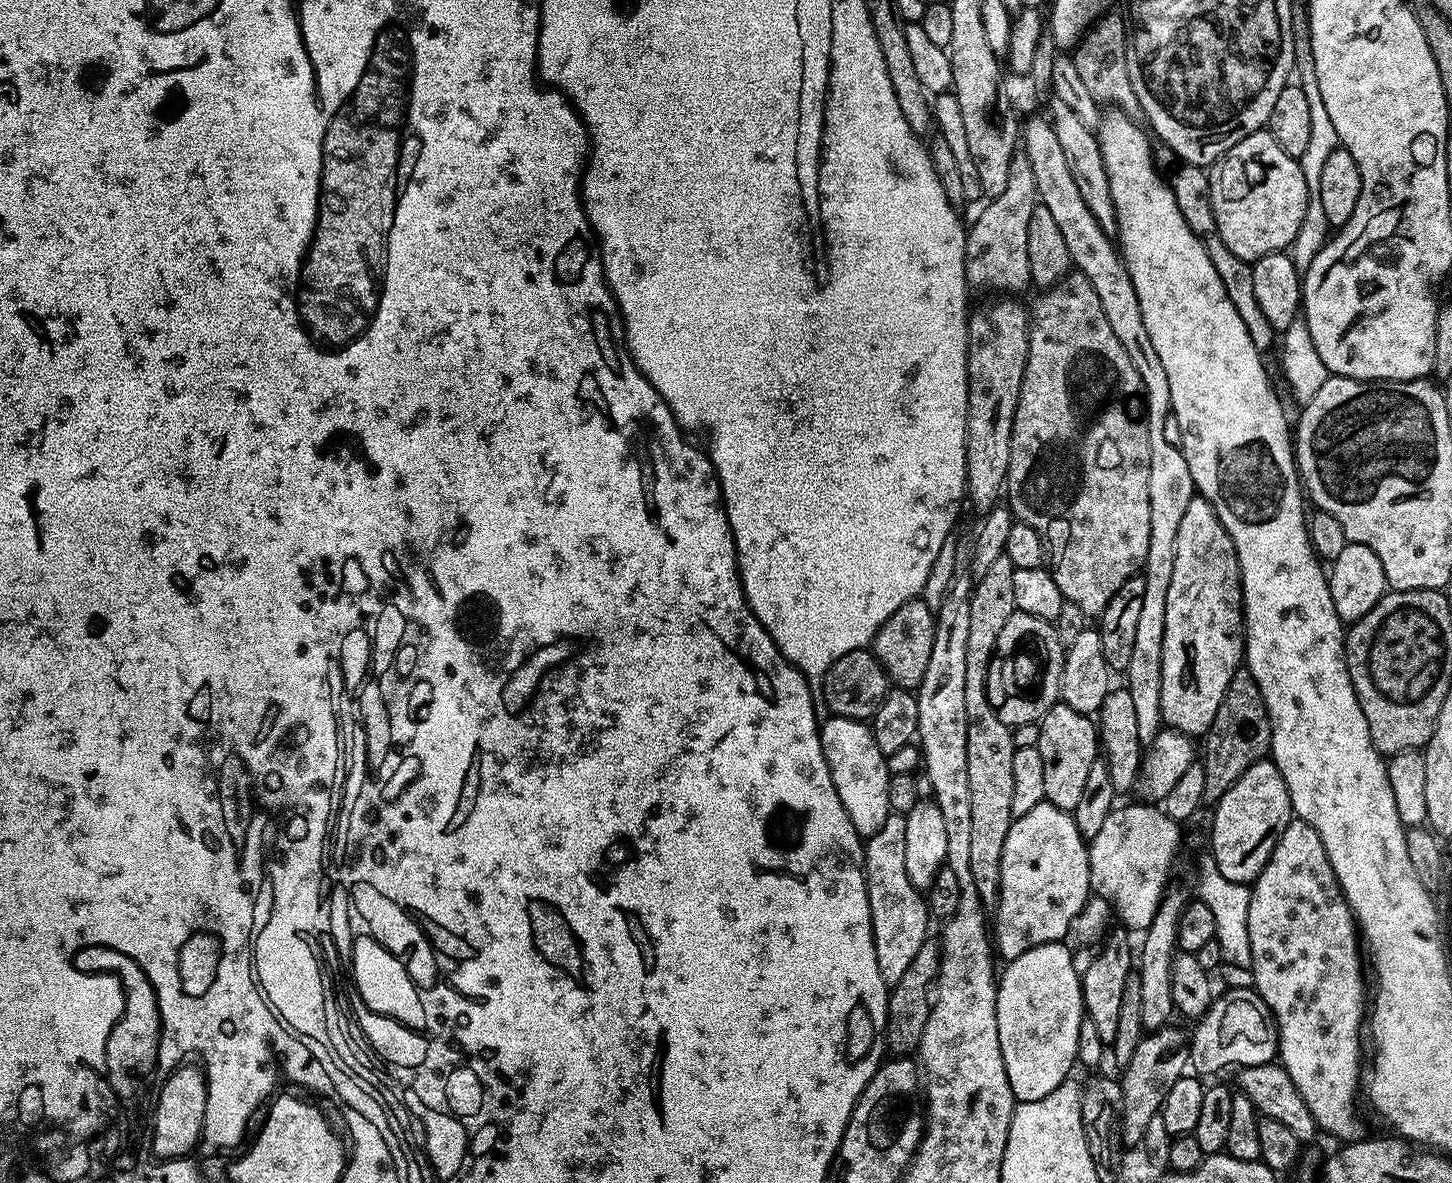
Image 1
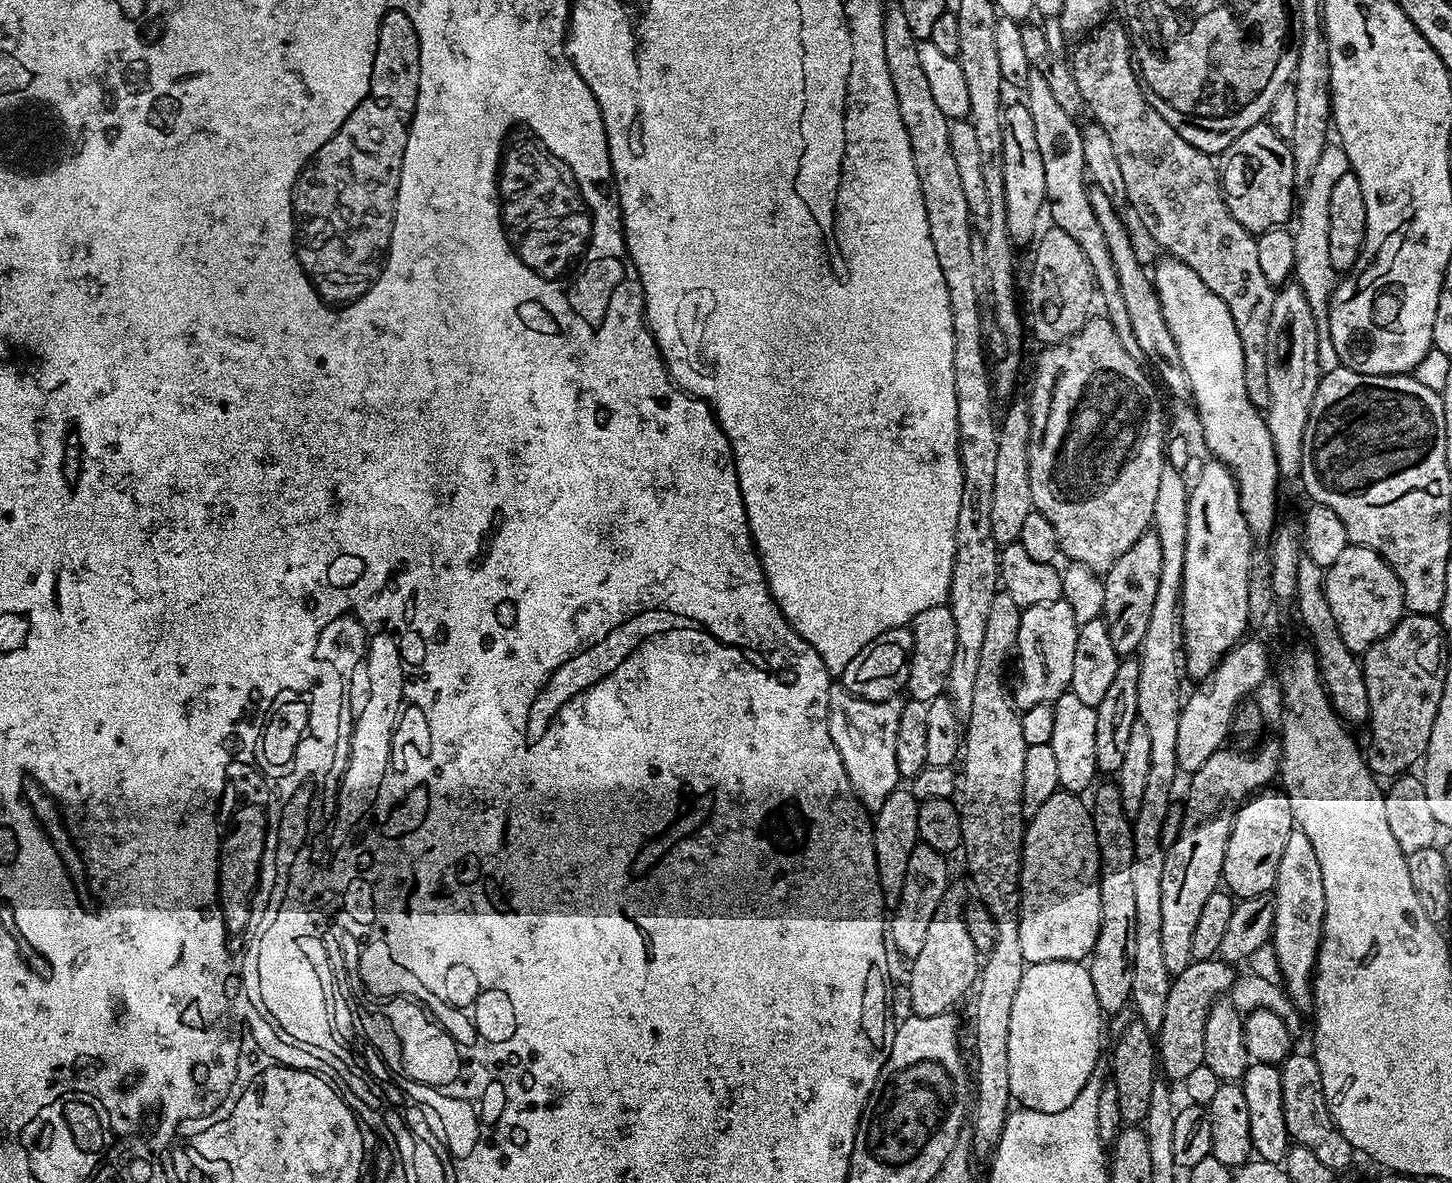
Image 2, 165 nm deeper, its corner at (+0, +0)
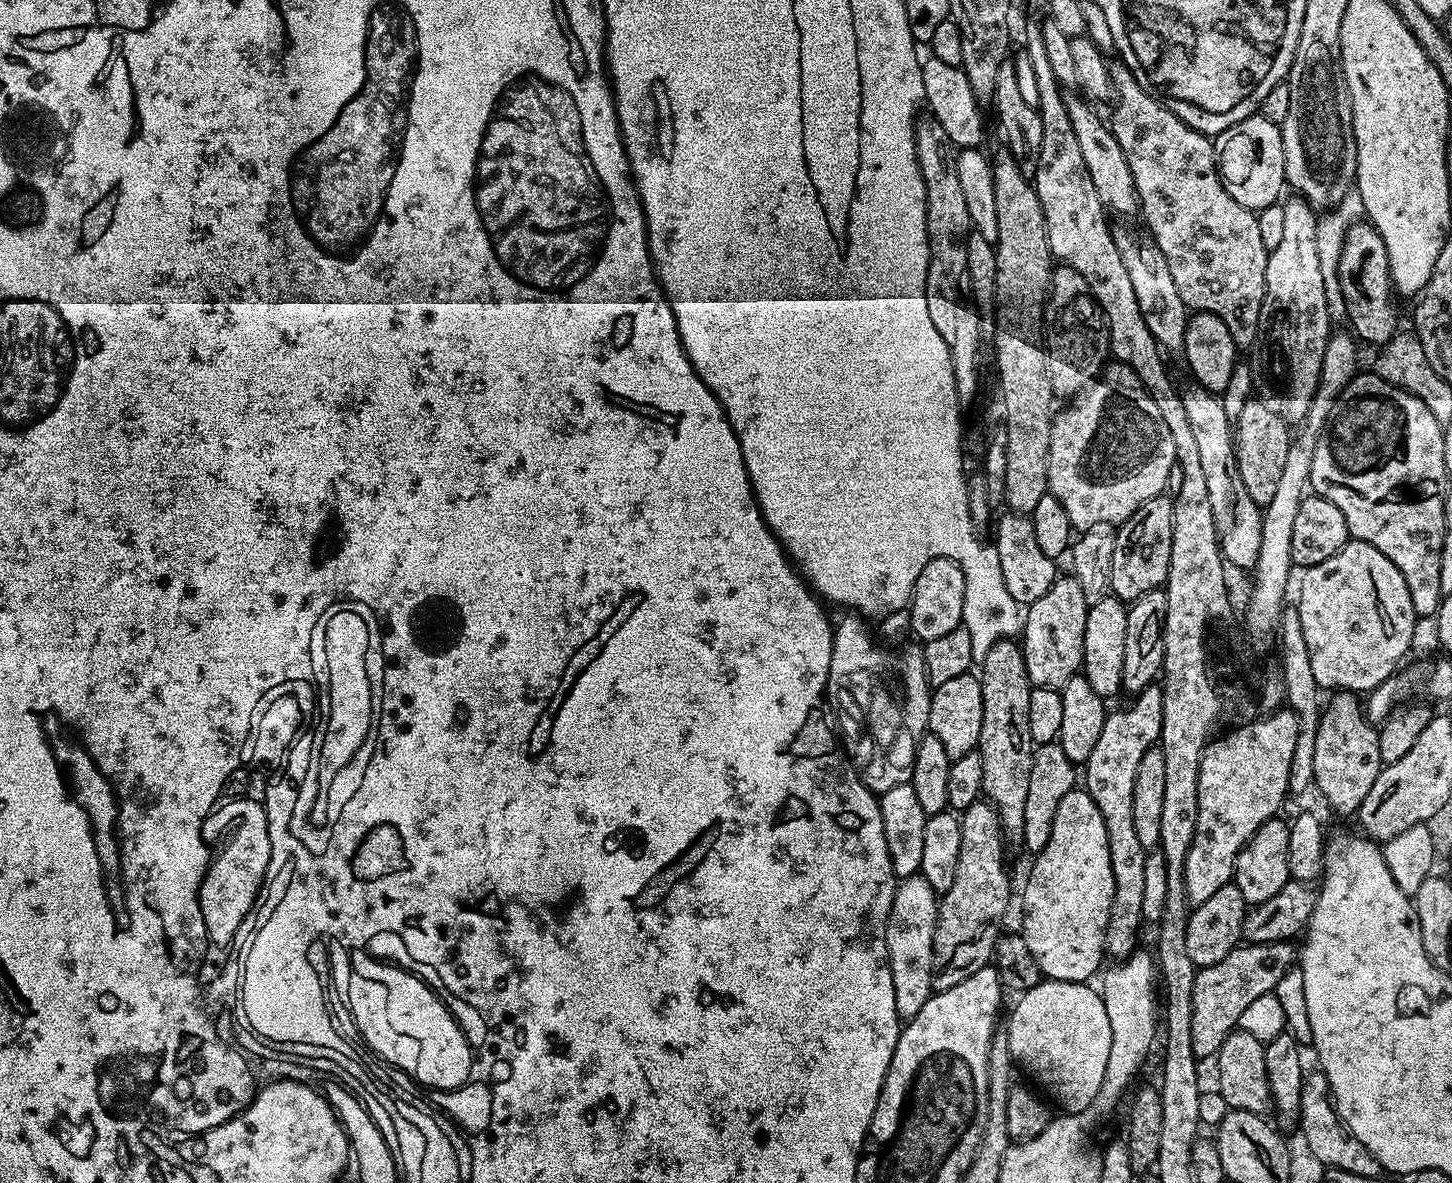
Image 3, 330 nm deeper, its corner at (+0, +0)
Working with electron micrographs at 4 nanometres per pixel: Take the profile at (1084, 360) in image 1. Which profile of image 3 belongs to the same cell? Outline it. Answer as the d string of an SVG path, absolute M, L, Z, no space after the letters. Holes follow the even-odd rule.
M1119 362L1109 363L1095 383L1079 397L1078 403L1064 445L1061 448L1059 445L1049 459L1048 491L1062 502L1073 529L1097 528L1099 524L1122 525L1142 502L1165 491L1170 468L1176 464L1170 429L1136 371Z

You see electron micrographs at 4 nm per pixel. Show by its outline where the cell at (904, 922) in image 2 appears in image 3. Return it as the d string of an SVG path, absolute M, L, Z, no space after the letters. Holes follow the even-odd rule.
M923 876L903 877L896 885L894 902L888 915L888 925L886 926L886 946L888 947L888 965L890 974L894 982L894 1006L901 1021L907 1022L926 1006L926 1002L934 995L932 986L932 963L934 962L934 934L936 933L936 914L938 911L938 894L926 882Z

